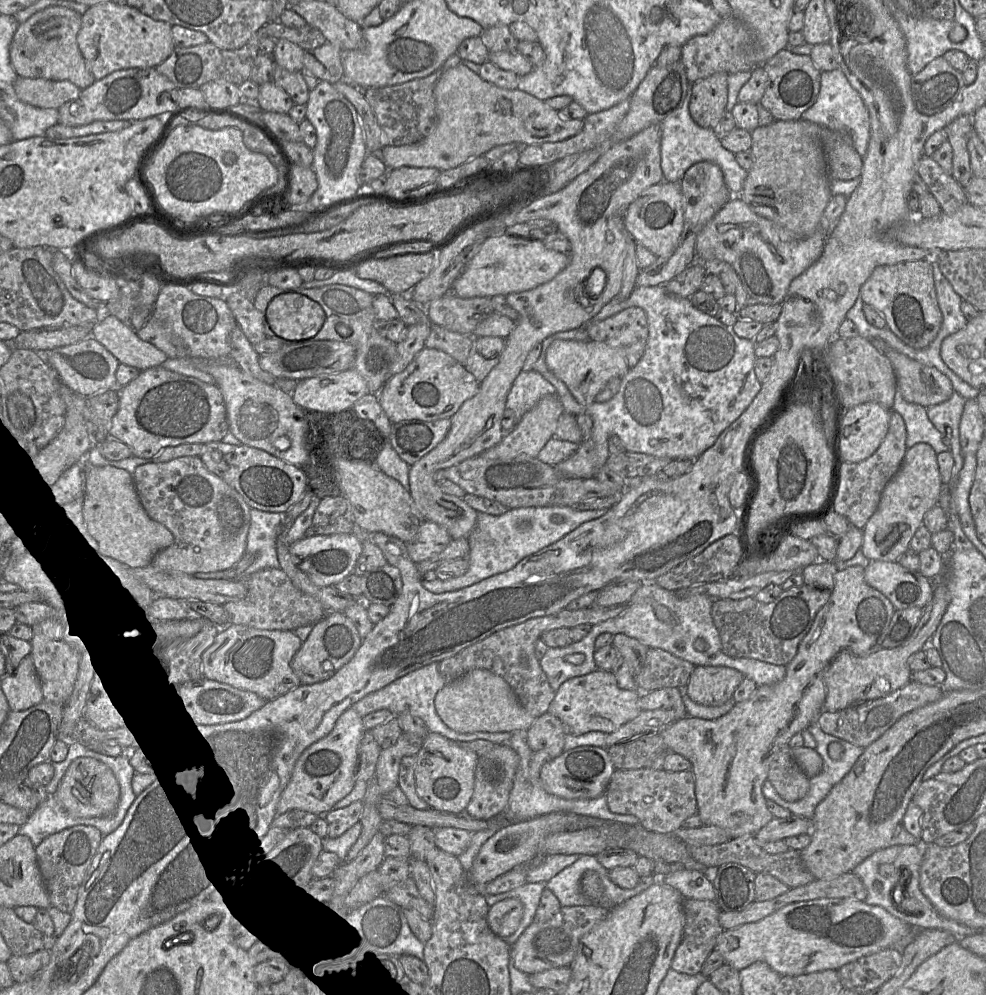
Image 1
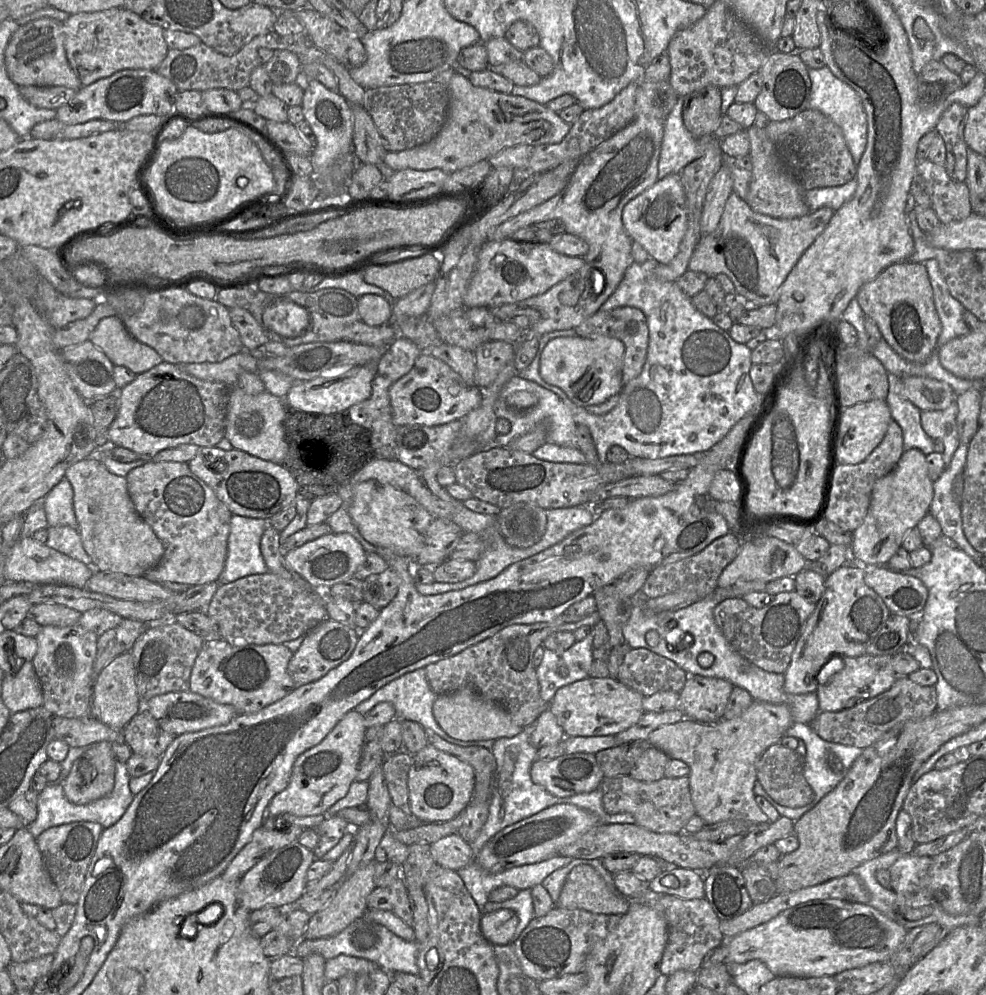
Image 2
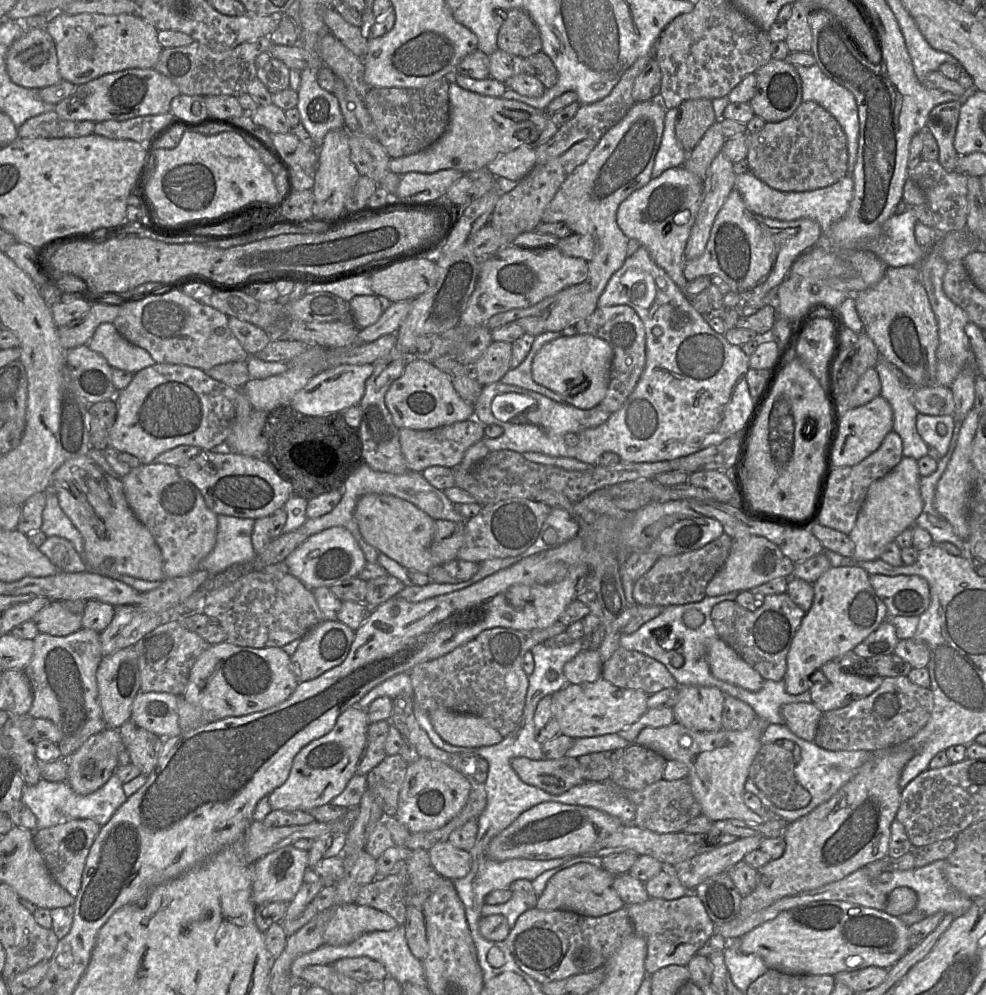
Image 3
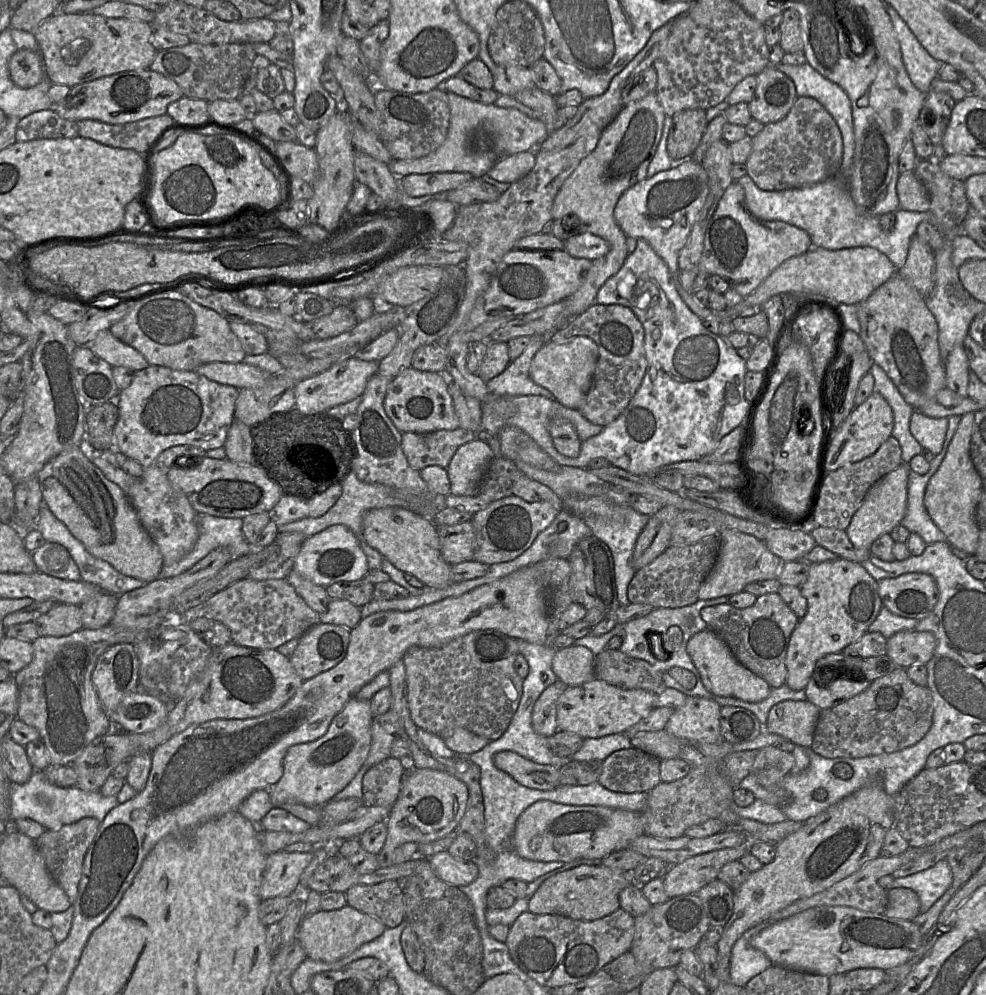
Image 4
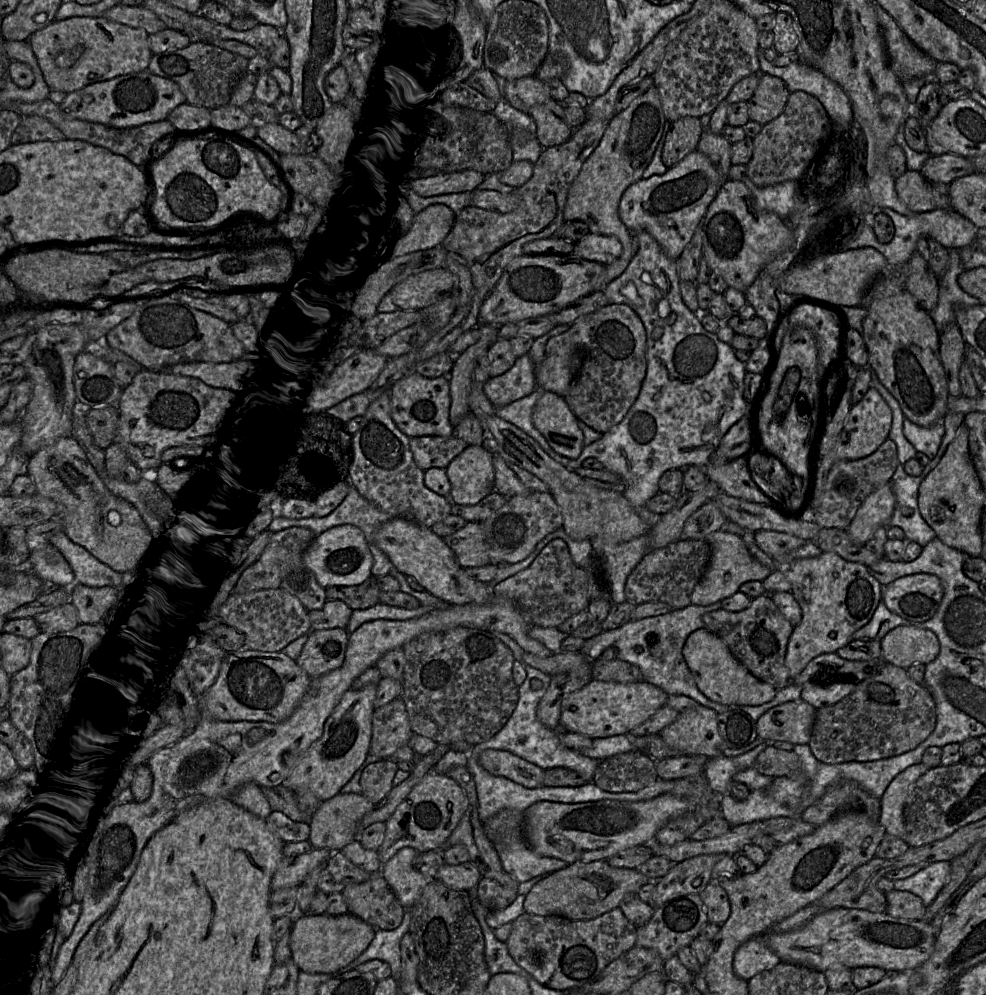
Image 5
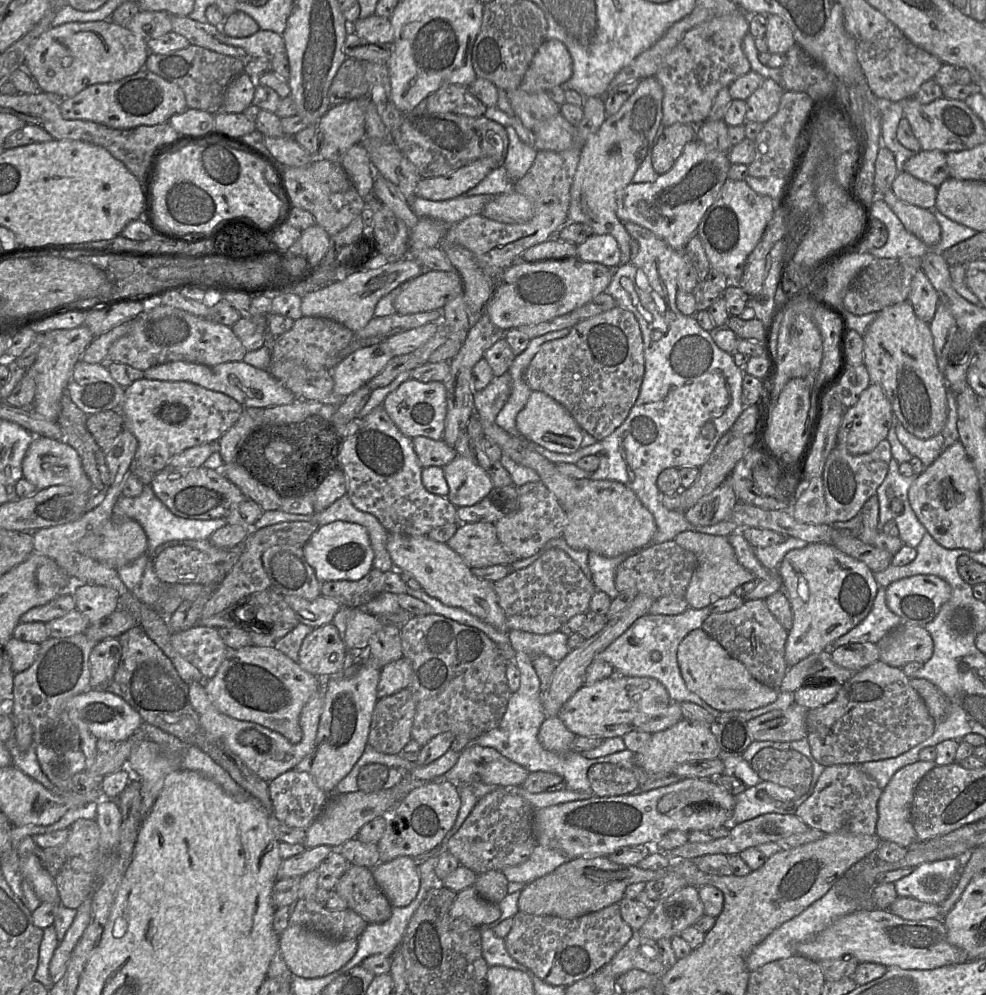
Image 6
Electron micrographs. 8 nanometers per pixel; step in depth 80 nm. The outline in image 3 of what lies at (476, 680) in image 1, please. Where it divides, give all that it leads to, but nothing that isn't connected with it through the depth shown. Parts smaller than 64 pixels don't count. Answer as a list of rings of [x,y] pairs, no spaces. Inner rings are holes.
[[[445,708],[429,712],[435,731],[454,746],[481,747],[499,743],[504,737],[484,718]]]

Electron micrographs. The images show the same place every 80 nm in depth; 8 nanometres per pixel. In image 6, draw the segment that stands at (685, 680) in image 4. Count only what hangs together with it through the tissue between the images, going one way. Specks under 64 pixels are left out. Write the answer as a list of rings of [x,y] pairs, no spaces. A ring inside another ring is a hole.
[[[688,607],[683,613],[678,615],[659,615],[646,614],[639,617],[623,634],[608,645],[597,658],[611,664],[615,670],[615,674],[650,677],[657,679],[667,690],[669,697],[674,703],[692,702],[695,703],[714,718],[742,718],[746,721],[760,716],[766,712],[776,709],[785,709],[794,703],[794,693],[788,691],[779,691],[776,700],[763,707],[744,711],[732,710],[722,712],[709,706],[697,694],[691,692],[681,675],[677,661],[677,649],[680,642],[692,630],[702,627],[705,619],[710,615],[708,607],[701,609],[693,609]]]

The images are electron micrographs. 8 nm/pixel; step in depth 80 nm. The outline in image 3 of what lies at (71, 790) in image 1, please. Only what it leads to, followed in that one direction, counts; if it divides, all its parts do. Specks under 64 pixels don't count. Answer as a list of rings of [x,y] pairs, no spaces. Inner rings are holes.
[[[105,729],[91,736],[68,756],[66,783],[80,795],[93,793],[103,786],[118,767],[118,756],[125,745],[117,729]]]

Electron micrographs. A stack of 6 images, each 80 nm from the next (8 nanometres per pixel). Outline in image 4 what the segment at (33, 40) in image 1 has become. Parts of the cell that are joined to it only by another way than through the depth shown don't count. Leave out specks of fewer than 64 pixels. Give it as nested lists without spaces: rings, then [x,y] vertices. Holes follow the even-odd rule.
[[[21,49],[9,60],[9,73],[20,88],[32,88],[46,78],[41,54],[38,50]]]

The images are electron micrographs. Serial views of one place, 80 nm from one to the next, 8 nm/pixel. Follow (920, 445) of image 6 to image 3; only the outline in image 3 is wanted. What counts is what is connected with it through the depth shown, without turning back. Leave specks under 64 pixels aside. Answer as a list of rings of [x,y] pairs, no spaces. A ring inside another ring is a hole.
[[[917,414],[916,429],[923,441],[937,450],[944,457],[949,449],[955,427],[954,415],[932,416],[926,414]],[[943,423],[947,426],[945,435],[937,432],[937,425]]]

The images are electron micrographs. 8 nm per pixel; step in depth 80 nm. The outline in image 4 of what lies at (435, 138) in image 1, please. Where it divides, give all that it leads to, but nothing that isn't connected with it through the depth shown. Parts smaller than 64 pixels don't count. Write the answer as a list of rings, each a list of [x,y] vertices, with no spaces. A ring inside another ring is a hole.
[[[452,92],[447,95],[450,106],[450,124],[445,141],[426,156],[393,160],[389,166],[396,177],[436,172],[468,172],[475,178],[481,178],[487,176],[487,172],[501,157],[535,150],[549,135],[545,124],[539,118],[529,117],[515,108],[483,104]],[[482,126],[489,127],[494,134],[492,149],[479,150],[471,145]]]

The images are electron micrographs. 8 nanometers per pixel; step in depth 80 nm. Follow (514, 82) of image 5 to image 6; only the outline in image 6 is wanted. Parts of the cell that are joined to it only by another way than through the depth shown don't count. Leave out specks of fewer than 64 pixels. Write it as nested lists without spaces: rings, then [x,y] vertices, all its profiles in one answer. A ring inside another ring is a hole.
[[[519,87],[506,91],[514,115],[531,131],[539,121],[560,113],[560,107],[547,92],[527,93]]]

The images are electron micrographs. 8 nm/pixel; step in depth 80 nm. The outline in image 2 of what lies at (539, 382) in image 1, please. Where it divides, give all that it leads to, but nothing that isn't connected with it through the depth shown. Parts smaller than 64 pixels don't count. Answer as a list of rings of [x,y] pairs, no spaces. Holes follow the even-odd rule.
[[[515,374],[504,385],[499,398],[495,402],[494,411],[498,418],[501,417],[510,421],[510,430],[504,435],[497,435],[489,444],[487,444],[487,447],[483,448],[499,448],[509,446],[515,438],[525,434],[541,422],[546,422],[548,426],[546,442],[563,447],[578,448],[577,425],[568,407],[553,391],[539,385],[536,382],[524,379],[518,374]],[[516,391],[527,391],[532,393],[536,397],[535,405],[524,411],[518,411],[510,408],[506,403],[506,398]]]

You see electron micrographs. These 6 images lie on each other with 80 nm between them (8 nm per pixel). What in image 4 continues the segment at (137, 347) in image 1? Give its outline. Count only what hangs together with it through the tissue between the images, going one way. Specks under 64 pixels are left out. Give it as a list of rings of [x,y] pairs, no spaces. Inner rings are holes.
[[[109,329],[100,331],[92,342],[88,342],[84,346],[112,367],[123,366],[136,372],[149,366],[149,363],[140,352],[114,337]]]

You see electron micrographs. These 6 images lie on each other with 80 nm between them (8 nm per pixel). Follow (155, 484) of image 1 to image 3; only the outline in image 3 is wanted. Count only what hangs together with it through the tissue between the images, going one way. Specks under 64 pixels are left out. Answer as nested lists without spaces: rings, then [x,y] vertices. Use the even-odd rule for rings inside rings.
[[[153,462],[141,464],[122,477],[124,494],[136,518],[150,531],[163,557],[164,578],[187,576],[200,569],[201,561],[213,550],[217,539],[217,514],[211,511],[199,491],[190,481],[182,478],[177,468]]]

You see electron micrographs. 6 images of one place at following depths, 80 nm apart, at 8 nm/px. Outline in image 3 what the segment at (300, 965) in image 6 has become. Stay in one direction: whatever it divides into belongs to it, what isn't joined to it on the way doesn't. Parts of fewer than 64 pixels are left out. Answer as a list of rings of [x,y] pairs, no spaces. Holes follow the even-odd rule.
[[[357,905],[335,906],[324,932],[324,944],[338,946],[347,944],[364,933],[389,931],[398,923],[379,910]]]

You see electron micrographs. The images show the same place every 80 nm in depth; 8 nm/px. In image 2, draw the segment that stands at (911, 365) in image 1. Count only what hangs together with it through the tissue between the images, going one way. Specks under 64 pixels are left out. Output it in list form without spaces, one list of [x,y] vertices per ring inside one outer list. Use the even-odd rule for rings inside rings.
[[[926,376],[901,378],[902,395],[921,411],[945,410],[956,395],[949,384]]]

